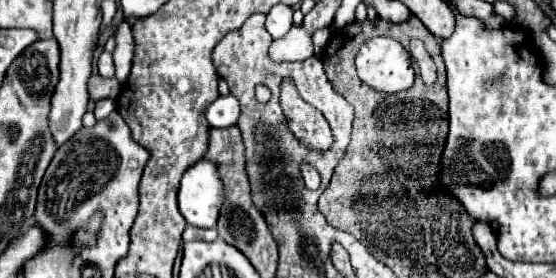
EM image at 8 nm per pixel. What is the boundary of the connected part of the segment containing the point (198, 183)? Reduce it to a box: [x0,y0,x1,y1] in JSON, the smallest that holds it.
[178,159,224,227]

